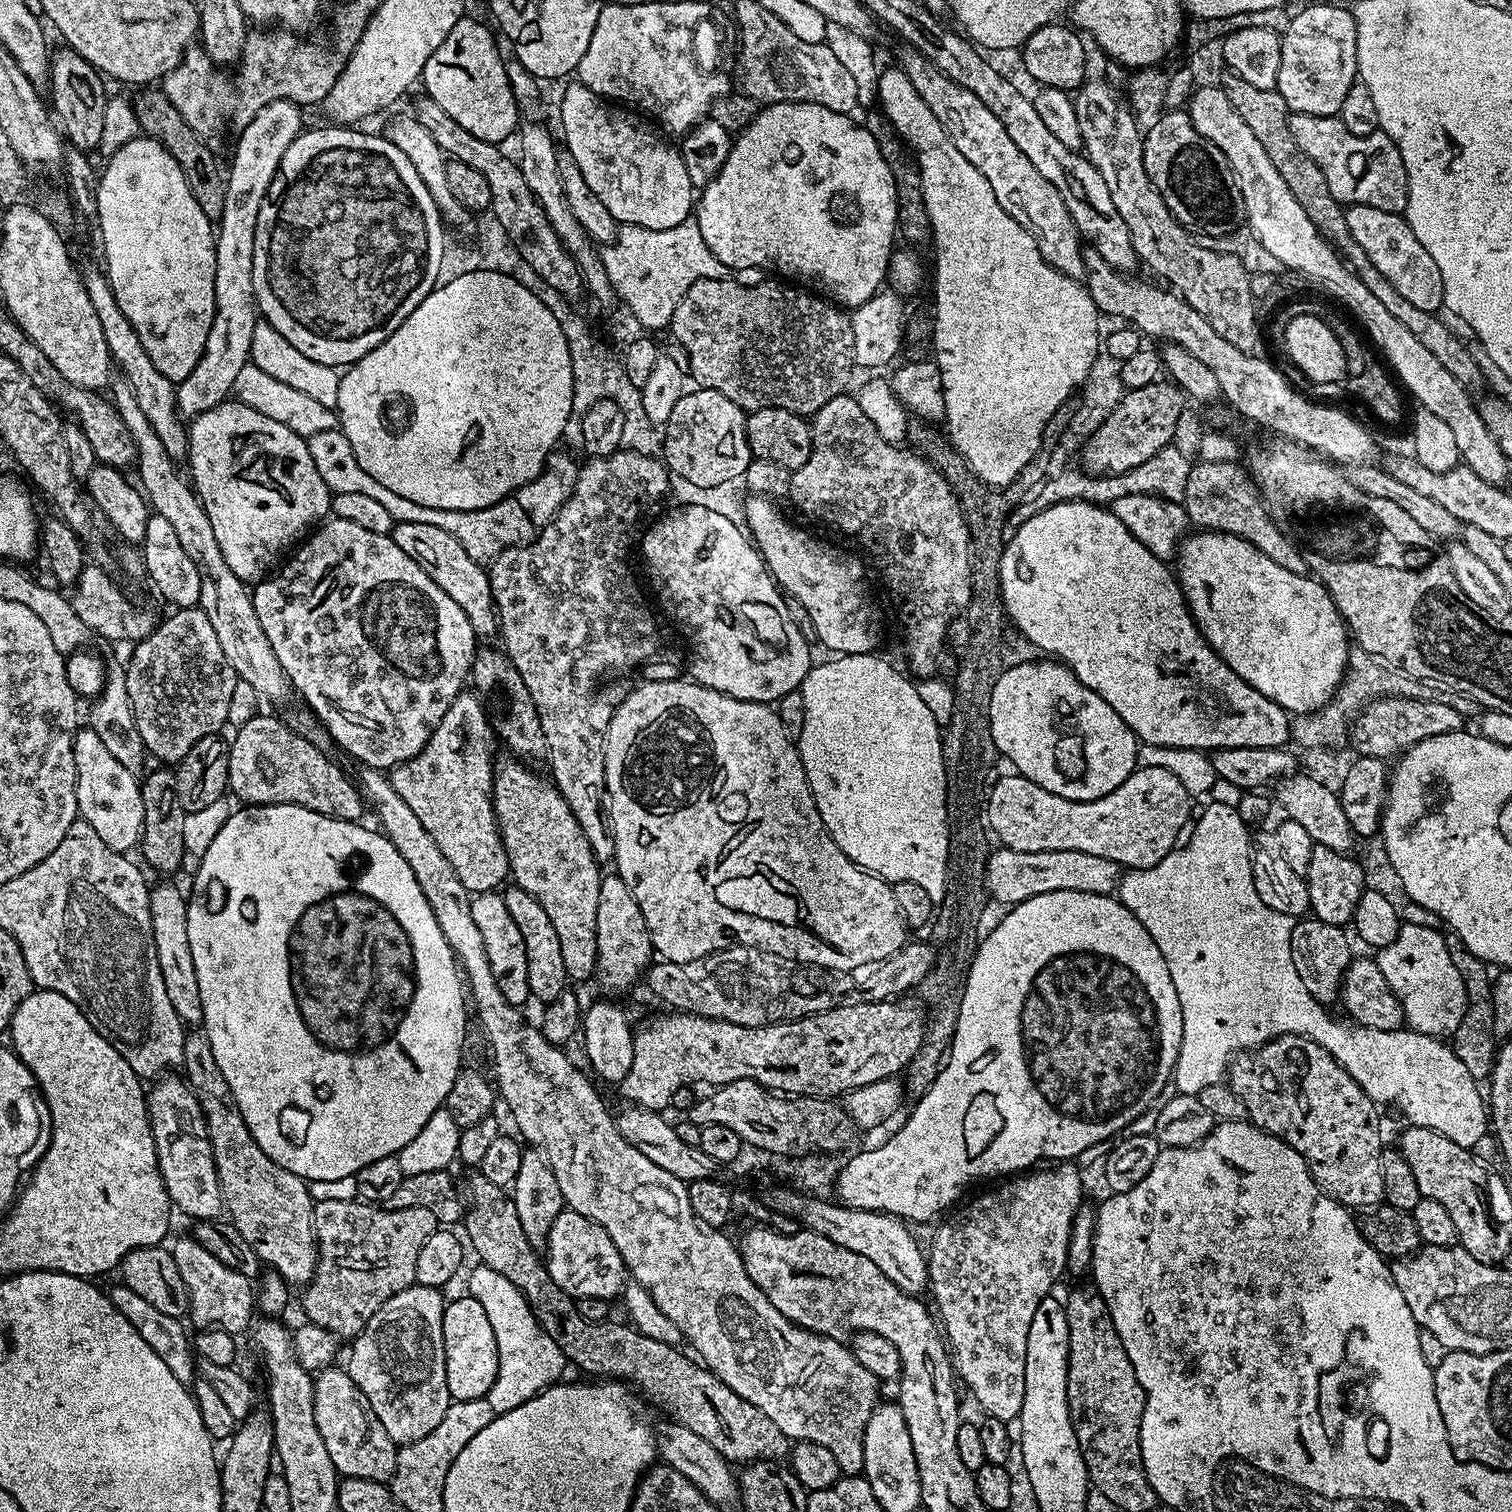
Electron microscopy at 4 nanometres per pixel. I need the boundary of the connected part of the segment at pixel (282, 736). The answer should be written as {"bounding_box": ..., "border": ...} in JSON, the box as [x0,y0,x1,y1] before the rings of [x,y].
{"bounding_box":[228,714,366,822],"border":[[[257,714],[256,716],[250,718],[248,722],[244,725],[237,727],[234,734],[236,737],[231,737],[230,747],[228,750],[228,787],[230,789],[231,795],[236,795],[240,802],[245,805],[250,804],[293,804],[294,806],[302,806],[306,810],[314,810],[314,814],[322,814],[323,816],[329,816],[337,820],[351,820],[353,822],[359,821],[361,819],[360,815],[363,814],[364,808],[366,812],[366,801],[357,785],[339,768],[336,764],[331,764],[328,761],[328,756],[324,752],[319,752],[310,741],[304,736],[299,736],[294,729],[288,724],[283,724],[276,716],[264,716],[264,714]]]}

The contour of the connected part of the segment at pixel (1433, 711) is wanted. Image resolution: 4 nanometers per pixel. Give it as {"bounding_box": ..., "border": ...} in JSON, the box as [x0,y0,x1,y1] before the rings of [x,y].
{"bounding_box":[1350,696,1465,761],"border":[[[1380,696],[1369,702],[1364,711],[1355,717],[1350,728],[1350,744],[1352,740],[1353,746],[1357,748],[1355,751],[1361,756],[1373,756],[1387,761],[1388,756],[1399,757],[1401,752],[1426,738],[1459,732],[1465,727],[1464,723],[1464,713],[1454,710],[1454,706],[1446,706],[1446,702],[1435,698],[1415,700],[1405,696]]]}

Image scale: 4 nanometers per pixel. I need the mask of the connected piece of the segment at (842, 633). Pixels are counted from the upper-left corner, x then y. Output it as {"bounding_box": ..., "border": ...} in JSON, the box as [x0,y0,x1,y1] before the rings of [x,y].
{"bounding_box":[743,494,875,656],"border":[[[752,494],[747,498],[749,500],[744,504],[743,523],[759,548],[760,555],[764,557],[764,565],[771,572],[773,580],[787,595],[806,606],[817,632],[817,641],[824,643],[832,654],[853,656],[875,653],[871,645],[872,629],[869,628],[870,606],[866,604],[864,589],[865,565],[853,557],[851,551],[839,552],[835,543],[807,536],[802,529],[795,528],[772,505],[775,503],[769,497]]]}

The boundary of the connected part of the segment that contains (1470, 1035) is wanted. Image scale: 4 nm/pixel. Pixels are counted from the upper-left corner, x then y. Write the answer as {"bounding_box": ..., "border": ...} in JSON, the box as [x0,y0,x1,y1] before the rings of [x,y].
{"bounding_box":[1445,934,1498,1082],"border":[[[1451,934],[1445,935],[1445,944],[1446,949],[1450,952],[1451,961],[1454,962],[1455,969],[1461,974],[1463,985],[1466,988],[1466,1012],[1458,1028],[1451,1034],[1450,1046],[1454,1050],[1454,1054],[1458,1054],[1459,1060],[1466,1065],[1466,1070],[1470,1070],[1473,1078],[1478,1082],[1484,1082],[1491,1077],[1492,1061],[1498,1051],[1497,1041],[1492,1041],[1496,1022],[1494,1002],[1492,1001],[1493,977],[1488,976],[1489,965],[1485,964],[1483,960],[1479,960],[1474,954],[1470,954],[1470,950],[1466,950],[1462,938]]]}

